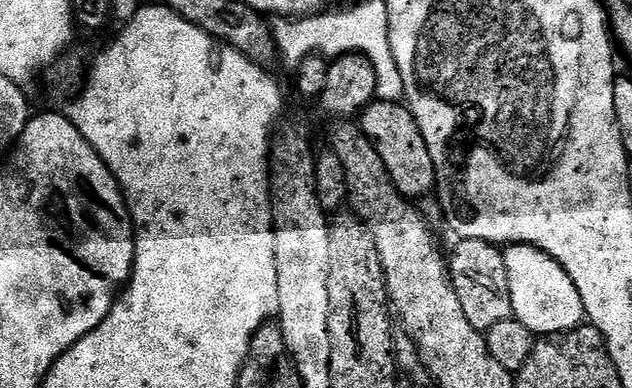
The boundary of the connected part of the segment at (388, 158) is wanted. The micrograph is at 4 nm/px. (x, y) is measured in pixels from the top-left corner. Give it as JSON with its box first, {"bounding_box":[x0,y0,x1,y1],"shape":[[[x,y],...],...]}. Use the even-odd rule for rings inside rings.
{"bounding_box":[358,100,436,200],"shape":[[[373,100],[358,115],[360,131],[374,144],[374,152],[382,156],[382,164],[386,164],[386,172],[390,172],[390,180],[394,188],[409,200],[424,198],[436,189],[436,169],[434,160],[430,160],[430,148],[426,148],[426,140],[422,140],[422,132],[418,128],[418,120],[408,111],[407,105],[400,102],[382,102]]]}

